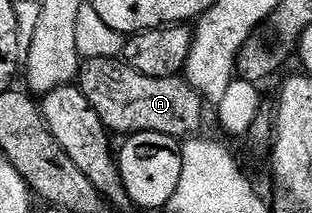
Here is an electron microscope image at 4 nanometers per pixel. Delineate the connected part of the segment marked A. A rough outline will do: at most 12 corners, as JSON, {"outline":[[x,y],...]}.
{"outline":[[88,58],[77,85],[112,135],[202,131],[186,77]]}

